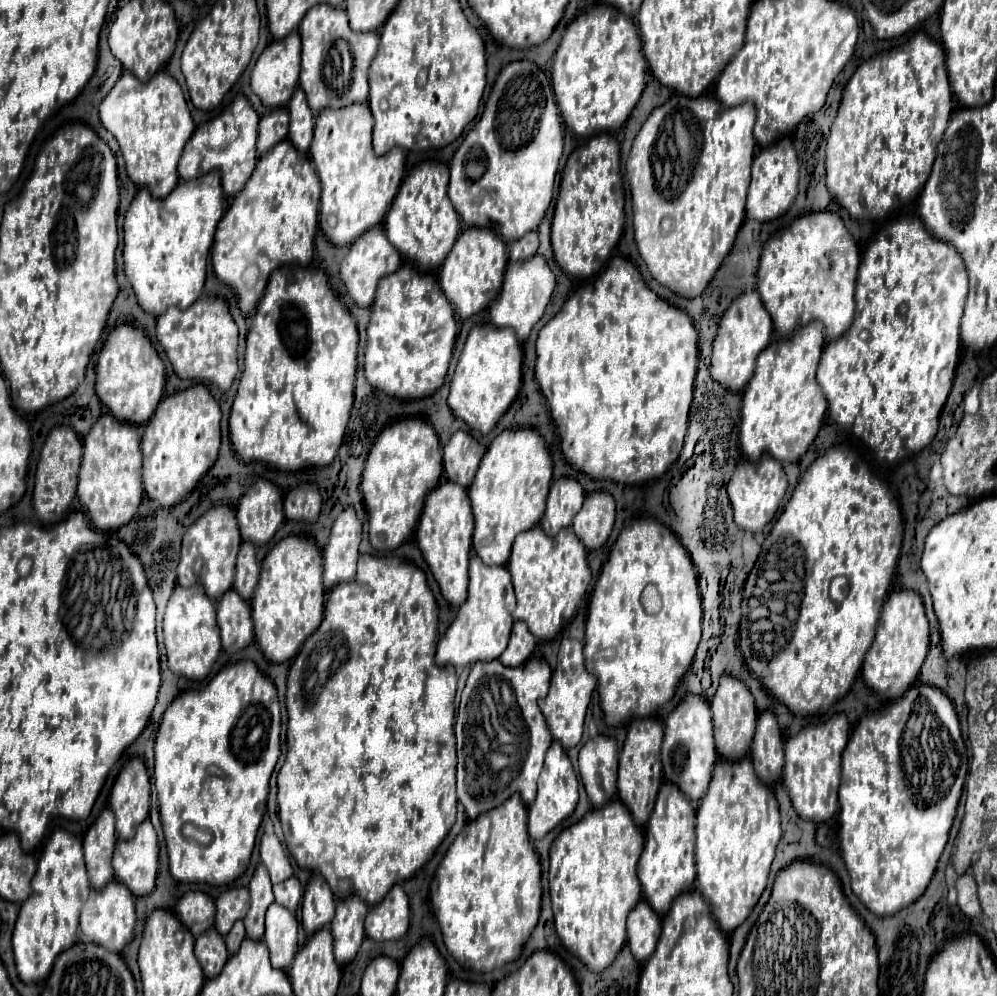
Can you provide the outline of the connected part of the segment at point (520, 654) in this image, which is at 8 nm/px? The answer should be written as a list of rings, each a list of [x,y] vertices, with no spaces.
[[[516,621],[510,643],[506,651],[500,655],[500,663],[506,667],[518,667],[532,655],[534,647],[536,647],[536,637],[530,633],[528,625],[524,621]]]

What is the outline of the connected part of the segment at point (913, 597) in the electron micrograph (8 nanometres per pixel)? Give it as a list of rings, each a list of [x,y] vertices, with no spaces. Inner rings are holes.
[[[908,589],[890,593],[890,597],[886,599],[886,603],[882,607],[880,619],[878,619],[876,637],[864,659],[862,677],[864,677],[866,685],[874,693],[878,693],[890,701],[900,699],[916,683],[920,667],[928,653],[928,645],[930,645],[928,619],[926,619],[924,603],[920,599],[920,595],[916,591],[908,591]]]

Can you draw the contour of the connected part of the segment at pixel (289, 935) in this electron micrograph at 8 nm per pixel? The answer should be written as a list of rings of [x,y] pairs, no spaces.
[[[272,903],[266,913],[264,943],[270,949],[272,967],[288,971],[298,947],[298,921],[296,917],[278,903]]]

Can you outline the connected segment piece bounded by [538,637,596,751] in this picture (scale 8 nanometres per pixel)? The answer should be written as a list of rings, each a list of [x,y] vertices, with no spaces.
[[[564,637],[560,643],[560,653],[558,653],[558,667],[552,675],[552,683],[550,683],[550,691],[546,695],[546,699],[542,699],[540,711],[546,719],[546,725],[552,733],[552,737],[568,751],[570,747],[574,747],[584,731],[584,715],[586,715],[586,707],[592,699],[592,691],[596,687],[596,677],[586,669],[586,661],[584,661],[584,643],[578,639],[570,639]]]

